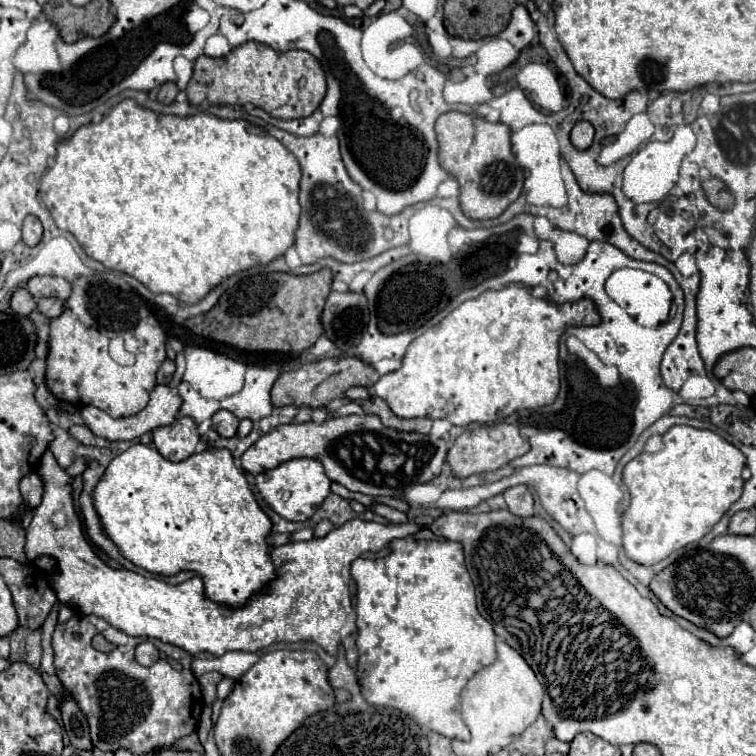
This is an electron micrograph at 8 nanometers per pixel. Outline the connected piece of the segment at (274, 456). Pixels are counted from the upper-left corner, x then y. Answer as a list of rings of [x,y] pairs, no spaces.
[[[347,415],[327,419],[321,425],[315,423],[289,423],[271,429],[267,435],[259,437],[243,455],[241,467],[247,473],[259,475],[269,471],[289,459],[311,457],[321,459],[325,453],[325,475],[345,485],[351,491],[361,491],[367,495],[401,495],[415,483],[427,483],[435,479],[445,463],[445,441],[433,439],[419,433],[401,433],[387,429],[375,415]]]

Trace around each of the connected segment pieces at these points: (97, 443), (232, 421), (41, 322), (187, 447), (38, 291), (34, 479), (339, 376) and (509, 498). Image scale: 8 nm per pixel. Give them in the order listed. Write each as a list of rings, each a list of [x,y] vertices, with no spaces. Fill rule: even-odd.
[[[73,425],[73,427],[69,427],[67,433],[73,439],[77,439],[81,445],[93,445],[93,447],[107,447],[109,445],[107,439],[101,439],[101,437],[93,435],[85,425]]]
[[[217,411],[213,415],[213,429],[221,437],[235,437],[237,435],[237,425],[239,425],[239,419],[231,411]]]
[[[33,311],[33,313],[29,315],[29,319],[33,321],[35,331],[37,331],[37,337],[39,337],[39,355],[43,355],[45,343],[47,343],[47,339],[49,339],[49,319],[43,317],[39,311]]]
[[[177,417],[167,427],[153,431],[155,449],[169,461],[183,461],[195,453],[199,443],[197,423],[191,417]]]
[[[31,277],[27,281],[27,291],[39,299],[39,297],[59,297],[65,301],[71,295],[71,284],[61,277]]]
[[[35,471],[27,473],[21,479],[19,489],[21,489],[23,503],[25,503],[27,509],[35,509],[41,503],[41,497],[43,497],[43,481],[41,481],[41,477]]]
[[[343,357],[343,359],[321,359],[321,361],[311,361],[301,365],[295,371],[281,373],[279,379],[275,381],[271,389],[271,403],[275,407],[283,405],[297,405],[297,407],[325,407],[333,399],[341,399],[349,387],[361,385],[361,387],[371,387],[381,375],[365,365],[357,357]]]
[[[517,485],[517,487],[511,487],[503,493],[507,505],[509,505],[509,511],[517,517],[531,517],[533,515],[533,497],[529,493],[529,489],[525,485]]]

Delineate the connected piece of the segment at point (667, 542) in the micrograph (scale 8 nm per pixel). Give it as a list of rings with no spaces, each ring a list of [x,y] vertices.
[[[675,425],[675,427],[671,427],[671,429],[663,435],[663,443],[665,443],[665,449],[663,449],[663,451],[659,451],[659,453],[641,453],[641,455],[637,455],[635,459],[631,459],[631,461],[625,465],[625,469],[623,469],[623,483],[627,485],[629,495],[631,495],[631,503],[629,503],[629,507],[625,509],[623,521],[621,521],[621,527],[623,527],[623,549],[625,549],[625,555],[627,555],[631,561],[639,563],[639,565],[655,565],[655,563],[659,563],[661,559],[665,559],[667,555],[671,555],[673,551],[683,549],[685,545],[695,543],[695,541],[699,541],[701,537],[705,537],[705,535],[711,531],[711,527],[723,517],[723,513],[741,497],[741,491],[743,491],[741,471],[743,471],[743,467],[745,467],[745,457],[743,457],[743,453],[741,453],[737,447],[733,447],[731,443],[727,443],[725,439],[721,439],[717,433],[707,431],[707,429],[687,427],[687,425]]]

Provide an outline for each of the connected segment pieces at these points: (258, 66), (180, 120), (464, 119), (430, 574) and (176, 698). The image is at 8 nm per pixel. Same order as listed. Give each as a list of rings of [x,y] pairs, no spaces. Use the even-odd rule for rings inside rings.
[[[247,41],[241,47],[233,49],[227,57],[205,57],[201,55],[195,61],[193,77],[185,89],[191,105],[201,101],[225,103],[225,105],[245,105],[253,103],[261,107],[271,117],[277,119],[301,119],[309,117],[327,91],[325,73],[319,61],[307,51],[285,51],[279,53],[263,43]]]
[[[131,99],[117,103],[101,123],[89,123],[79,127],[67,143],[61,141],[57,145],[55,165],[41,177],[41,195],[43,203],[49,209],[55,225],[63,231],[75,235],[83,251],[93,257],[95,261],[103,263],[109,269],[127,273],[141,281],[153,293],[169,293],[179,301],[193,305],[201,301],[213,287],[229,279],[231,275],[251,269],[255,265],[267,265],[281,257],[293,243],[295,231],[299,227],[299,181],[301,181],[301,167],[295,155],[275,137],[271,137],[261,127],[251,127],[249,121],[243,119],[219,119],[211,113],[199,113],[193,117],[175,117],[175,115],[159,115],[149,109],[143,109]]]
[[[443,113],[437,123],[439,163],[459,183],[461,211],[469,219],[499,217],[523,189],[523,169],[519,169],[511,153],[511,129],[503,123],[489,123],[483,117],[467,113]]]
[[[415,537],[393,539],[391,553],[379,559],[355,559],[351,577],[356,583],[357,679],[367,703],[405,713],[417,725],[447,739],[469,741],[463,723],[461,689],[481,667],[495,661],[493,625],[477,611],[475,585],[465,567],[463,545],[457,541],[417,541]]]
[[[73,615],[55,627],[53,651],[57,677],[87,717],[91,741],[101,751],[125,747],[135,755],[147,755],[155,749],[171,747],[179,737],[197,731],[203,695],[191,671],[191,655],[177,645],[155,639],[153,643],[161,651],[161,659],[151,667],[143,667],[135,661],[135,647],[139,643],[139,637],[117,631],[105,619],[93,615]],[[97,633],[113,643],[109,653],[93,649],[91,639]]]

